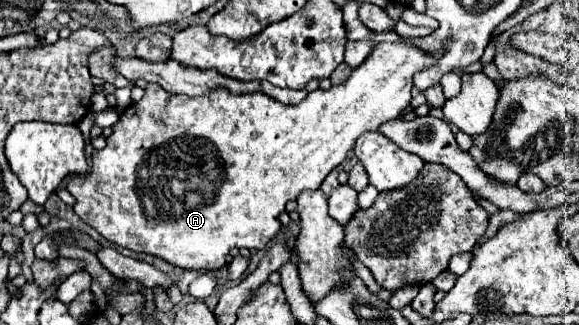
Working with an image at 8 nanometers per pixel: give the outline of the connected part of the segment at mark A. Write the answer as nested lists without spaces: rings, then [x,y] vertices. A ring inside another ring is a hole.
[[[400,38],[400,42],[386,42],[386,44],[376,44],[376,48],[370,52],[370,56],[358,66],[358,68],[354,68],[352,70],[352,74],[350,74],[350,78],[344,82],[344,84],[340,84],[340,86],[332,86],[330,90],[314,90],[314,92],[310,92],[300,104],[294,104],[294,106],[286,106],[286,104],[282,104],[282,102],[274,102],[274,98],[266,98],[266,94],[230,94],[228,90],[210,90],[210,94],[202,94],[202,96],[198,96],[198,98],[186,98],[184,94],[166,94],[166,90],[162,90],[162,86],[154,86],[152,82],[146,86],[146,94],[144,94],[144,98],[140,100],[140,102],[136,102],[136,104],[130,104],[122,114],[120,114],[120,120],[112,126],[112,134],[106,138],[106,148],[102,148],[102,150],[96,150],[94,154],[92,154],[92,166],[90,166],[90,172],[86,174],[86,176],[74,176],[72,180],[70,180],[70,184],[68,184],[68,192],[76,198],[76,204],[74,204],[74,212],[88,224],[88,226],[92,226],[94,230],[98,230],[106,240],[110,240],[110,242],[114,242],[114,244],[118,244],[118,246],[122,246],[122,248],[128,248],[128,250],[134,250],[134,252],[142,252],[142,254],[150,254],[150,256],[156,256],[156,258],[162,258],[162,260],[166,260],[168,264],[172,264],[172,266],[176,266],[176,268],[184,268],[184,270],[200,270],[200,272],[210,272],[210,270],[218,270],[218,268],[222,268],[224,266],[224,262],[226,262],[226,256],[234,250],[234,248],[246,248],[246,250],[262,250],[276,234],[278,234],[278,230],[280,230],[280,220],[278,220],[278,216],[282,214],[282,210],[284,210],[284,206],[286,206],[286,202],[288,200],[296,200],[298,198],[298,194],[300,192],[304,192],[304,190],[318,190],[320,188],[320,184],[324,182],[324,178],[338,166],[338,164],[342,164],[344,162],[344,158],[346,158],[346,154],[354,148],[354,144],[356,144],[356,140],[362,136],[362,134],[366,134],[366,132],[378,132],[380,130],[380,126],[384,124],[384,122],[390,122],[390,120],[394,120],[394,118],[398,118],[406,108],[408,108],[408,104],[410,104],[411,89],[413,87],[413,76],[416,72],[420,72],[420,70],[424,70],[424,68],[430,68],[444,52],[446,52],[446,48],[442,48],[442,50],[436,50],[436,52],[422,52],[418,46],[414,46],[412,42],[408,42],[410,38]]]

